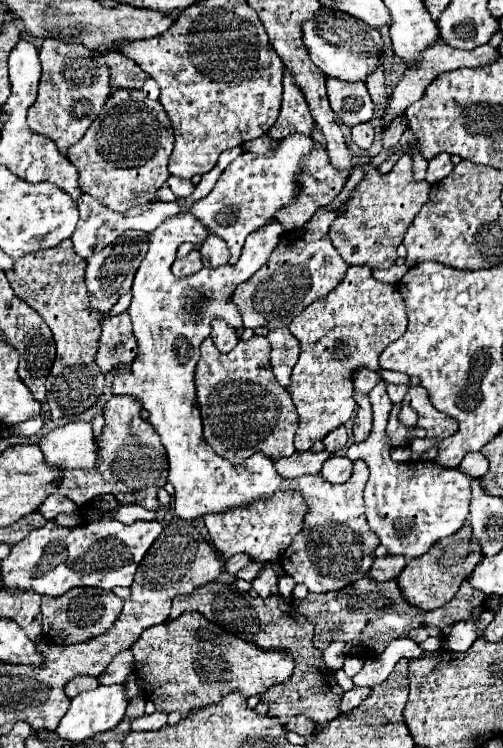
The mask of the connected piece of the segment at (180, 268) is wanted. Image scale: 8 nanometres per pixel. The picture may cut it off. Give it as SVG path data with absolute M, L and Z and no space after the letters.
M192 250L186 258L178 258L178 260L172 264L172 274L184 278L184 276L196 274L200 268L202 268L200 254L198 254L198 250Z

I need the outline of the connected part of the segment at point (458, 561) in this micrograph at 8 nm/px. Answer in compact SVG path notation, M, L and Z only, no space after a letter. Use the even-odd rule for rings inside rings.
M464 524L456 534L452 534L452 538L442 538L440 542L436 542L436 546L432 546L432 550L428 550L428 554L422 554L420 558L414 558L406 564L406 568L398 576L400 590L412 606L418 606L422 610L440 608L450 602L460 584L472 574L482 558L484 554L480 550L480 542L472 538L472 526Z

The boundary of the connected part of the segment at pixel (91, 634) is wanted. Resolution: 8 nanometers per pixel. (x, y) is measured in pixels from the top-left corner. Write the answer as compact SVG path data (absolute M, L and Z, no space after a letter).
M72 588L70 592L50 598L42 596L42 634L52 644L76 644L86 642L90 638L96 638L104 634L120 616L122 612L122 598L118 598L114 592L100 590L100 588Z

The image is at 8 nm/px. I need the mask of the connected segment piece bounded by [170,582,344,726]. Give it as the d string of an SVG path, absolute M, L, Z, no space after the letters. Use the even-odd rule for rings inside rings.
M210 582L196 588L188 596L176 596L172 602L170 620L176 620L182 612L188 612L188 610L202 614L204 618L216 622L224 630L236 634L242 640L250 640L264 650L278 648L278 650L288 650L288 654L292 654L296 662L292 678L262 694L262 702L270 704L270 710L268 710L270 716L276 716L286 724L288 718L302 714L320 726L326 726L336 716L340 716L340 698L344 692L336 684L332 670L326 668L322 660L322 652L316 650L312 644L314 626L302 614L298 614L292 604L282 602L280 596L254 598L248 592L240 592L234 584Z

